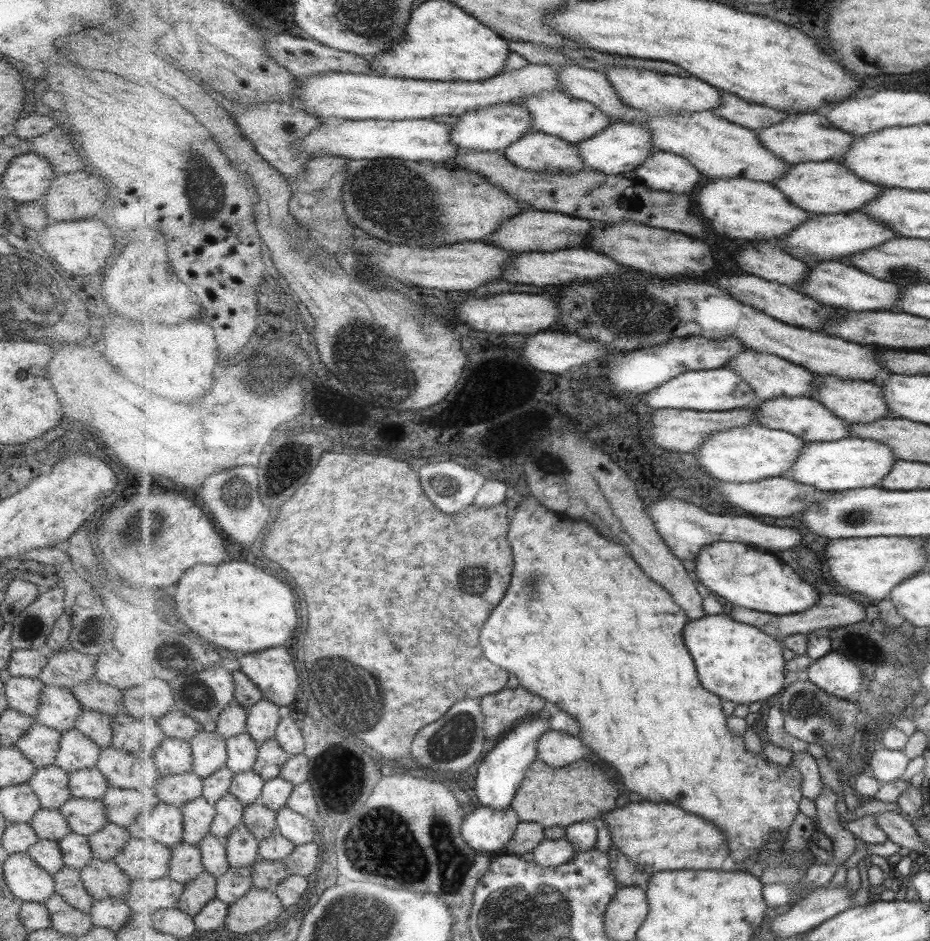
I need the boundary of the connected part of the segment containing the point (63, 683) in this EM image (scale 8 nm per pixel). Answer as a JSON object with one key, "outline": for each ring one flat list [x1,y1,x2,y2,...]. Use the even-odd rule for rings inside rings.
{"outline":[[61,649,47,655,48,661,37,675,43,685,73,688,94,677,95,656,85,656,75,650]]}

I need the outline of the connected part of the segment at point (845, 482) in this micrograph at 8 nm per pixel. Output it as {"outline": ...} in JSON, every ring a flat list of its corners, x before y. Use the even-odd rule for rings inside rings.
{"outline":[[851,436,835,442,812,442,806,444,802,455,790,470,790,477,827,494,873,488,891,474,899,460,888,444,878,440]]}

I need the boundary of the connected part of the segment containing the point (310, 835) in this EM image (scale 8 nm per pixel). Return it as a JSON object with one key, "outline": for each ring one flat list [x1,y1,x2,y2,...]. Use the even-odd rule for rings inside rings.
{"outline":[[288,806,279,811,277,826,278,833,291,840,295,846,313,842,317,830,315,820,298,814]]}

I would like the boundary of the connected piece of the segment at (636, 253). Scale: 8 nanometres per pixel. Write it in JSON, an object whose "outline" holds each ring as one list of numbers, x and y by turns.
{"outline":[[634,220,607,224,602,221,596,222,594,234,590,234,583,246,605,253,625,266,645,270,663,278,677,278,685,274,687,278,703,278,707,272,717,268,717,260,709,244,675,230,647,226]]}

